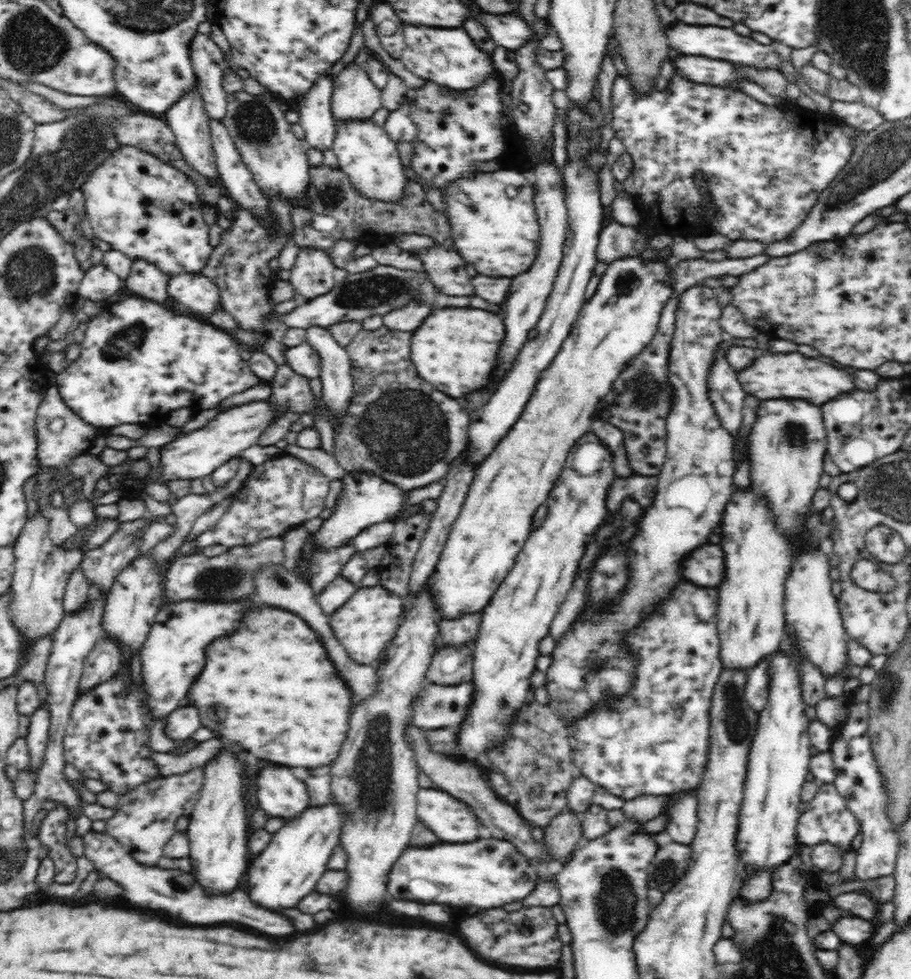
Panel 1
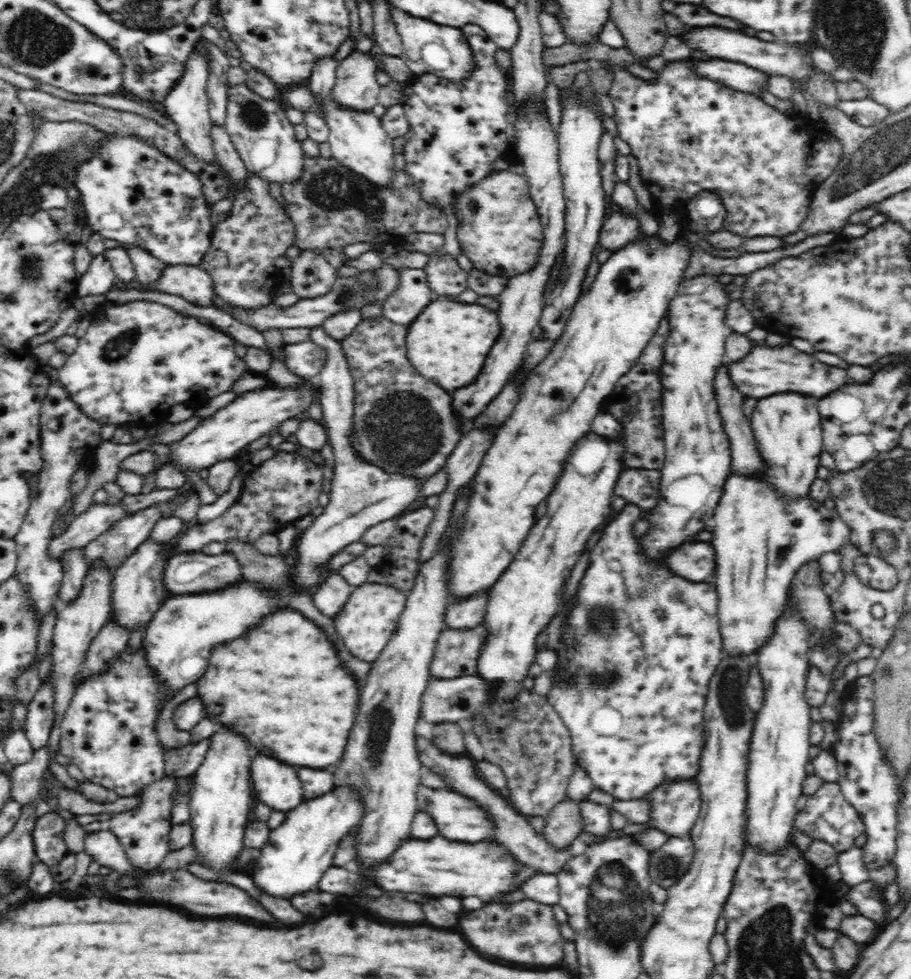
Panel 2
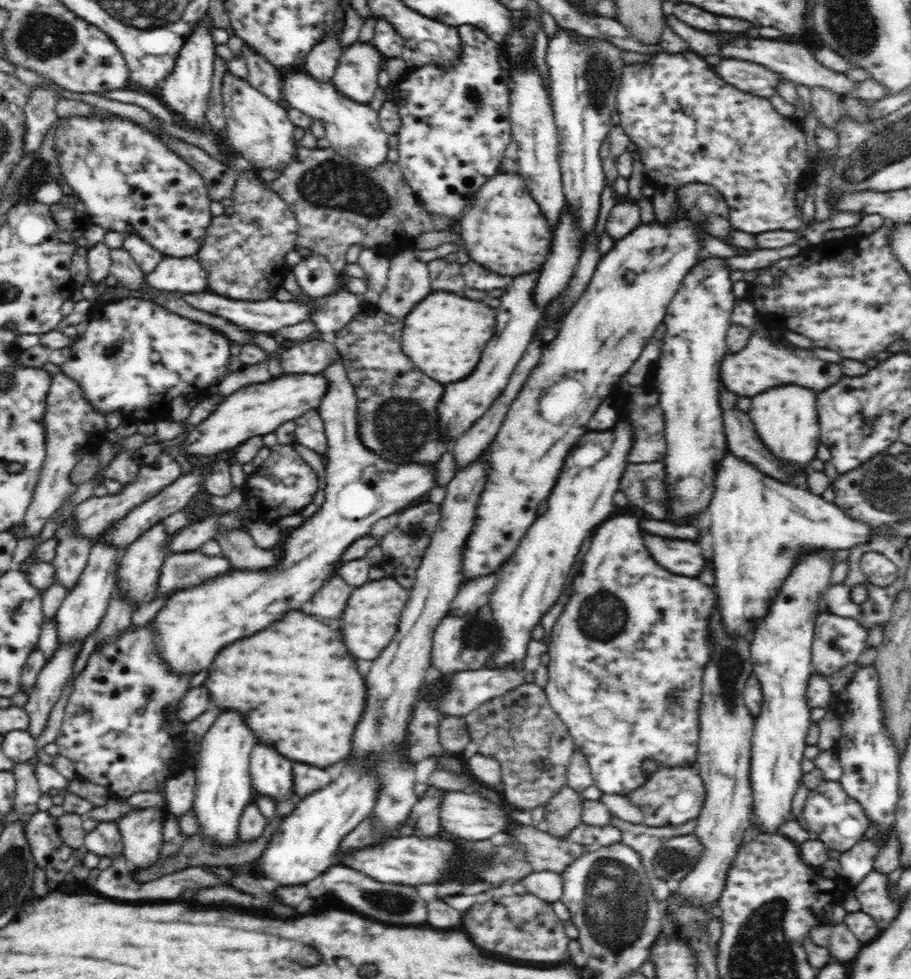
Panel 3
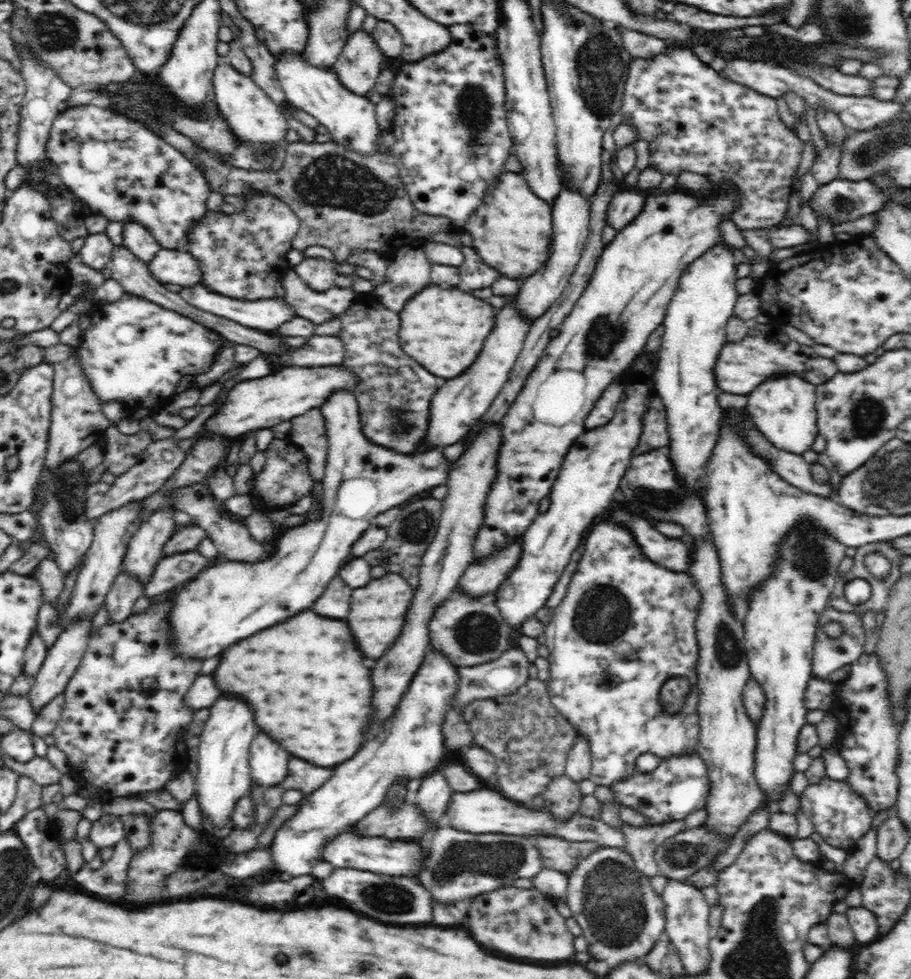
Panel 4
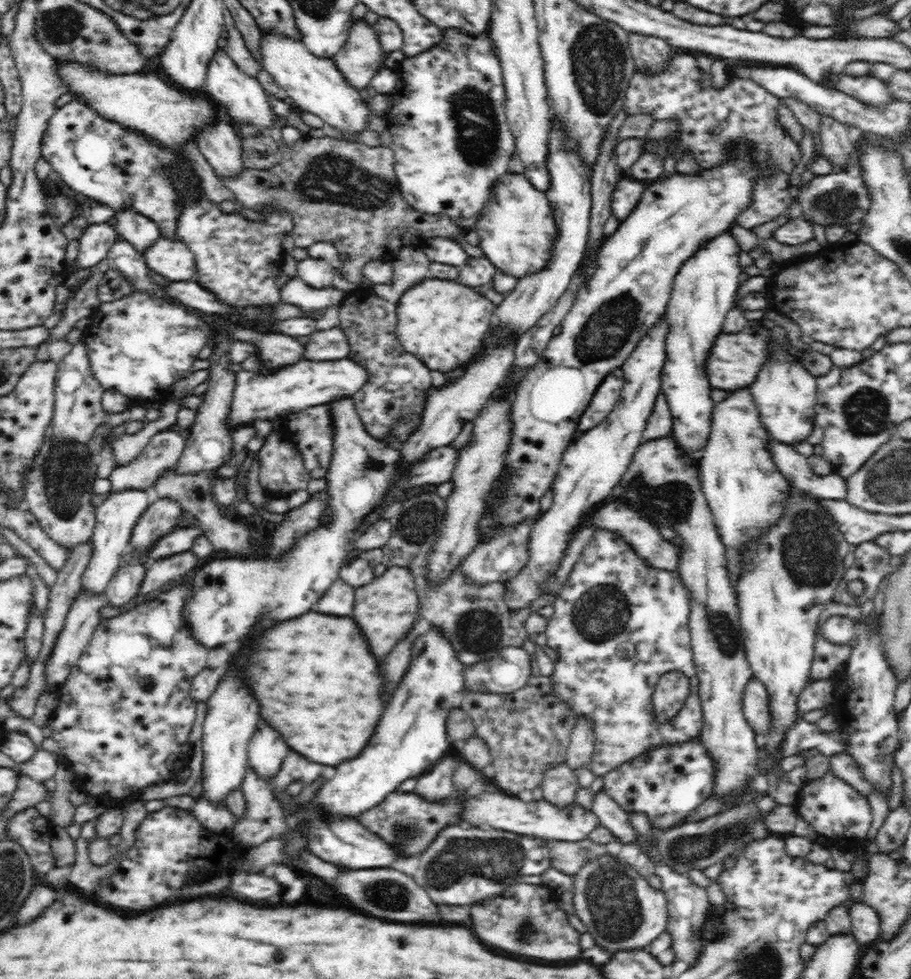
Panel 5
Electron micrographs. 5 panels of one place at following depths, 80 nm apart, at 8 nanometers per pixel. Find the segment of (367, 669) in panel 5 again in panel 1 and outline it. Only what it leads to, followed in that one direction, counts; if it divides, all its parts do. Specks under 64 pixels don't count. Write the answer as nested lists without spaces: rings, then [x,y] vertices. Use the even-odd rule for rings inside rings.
[[[269,606],[244,613],[234,634],[210,642],[206,648],[206,668],[192,684],[188,704],[198,708],[202,726],[226,736],[256,758],[304,768],[320,768],[336,760],[348,732],[352,706],[350,690],[338,678],[314,630],[292,612]]]

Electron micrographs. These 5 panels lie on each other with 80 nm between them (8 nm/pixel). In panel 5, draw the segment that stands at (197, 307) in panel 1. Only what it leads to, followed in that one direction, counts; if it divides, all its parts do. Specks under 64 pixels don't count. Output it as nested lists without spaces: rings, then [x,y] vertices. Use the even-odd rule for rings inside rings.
[[[161,236],[143,255],[150,270],[170,281],[196,281],[194,253],[180,239]]]

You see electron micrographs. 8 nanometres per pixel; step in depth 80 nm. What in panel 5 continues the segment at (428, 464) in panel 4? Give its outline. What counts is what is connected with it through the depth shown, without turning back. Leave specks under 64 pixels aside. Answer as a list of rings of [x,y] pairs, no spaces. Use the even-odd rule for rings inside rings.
[[[351,397],[329,403],[333,424],[333,453],[326,473],[330,522],[298,537],[296,544],[278,560],[226,558],[204,562],[191,584],[192,598],[186,600],[183,620],[196,642],[209,650],[238,642],[250,634],[258,620],[288,620],[310,612],[312,604],[330,588],[353,555],[354,543],[364,516],[380,506],[386,492],[401,480],[403,488],[420,488],[451,480],[456,468],[458,450],[448,444],[433,448],[405,471],[398,471],[400,451],[370,436],[356,412]]]

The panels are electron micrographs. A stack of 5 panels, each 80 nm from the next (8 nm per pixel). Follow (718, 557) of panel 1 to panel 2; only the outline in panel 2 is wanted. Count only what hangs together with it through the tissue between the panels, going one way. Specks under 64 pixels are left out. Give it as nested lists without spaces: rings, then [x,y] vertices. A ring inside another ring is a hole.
[[[696,541],[680,546],[665,556],[672,574],[692,582],[706,582],[716,569],[715,549],[710,543]]]

